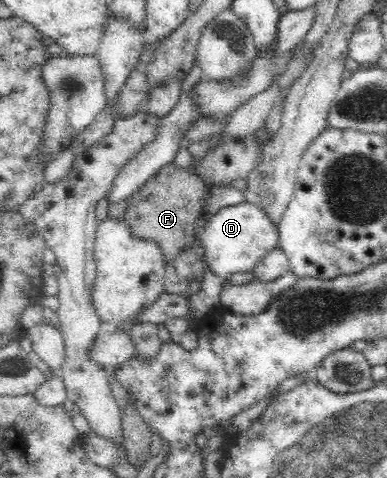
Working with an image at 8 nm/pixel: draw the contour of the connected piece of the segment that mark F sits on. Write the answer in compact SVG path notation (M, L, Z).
M173 162L162 166L145 184L128 199L123 223L135 238L155 241L164 256L164 264L173 262L183 250L192 248L195 241L196 221L203 212L209 186L193 166L178 168Z

